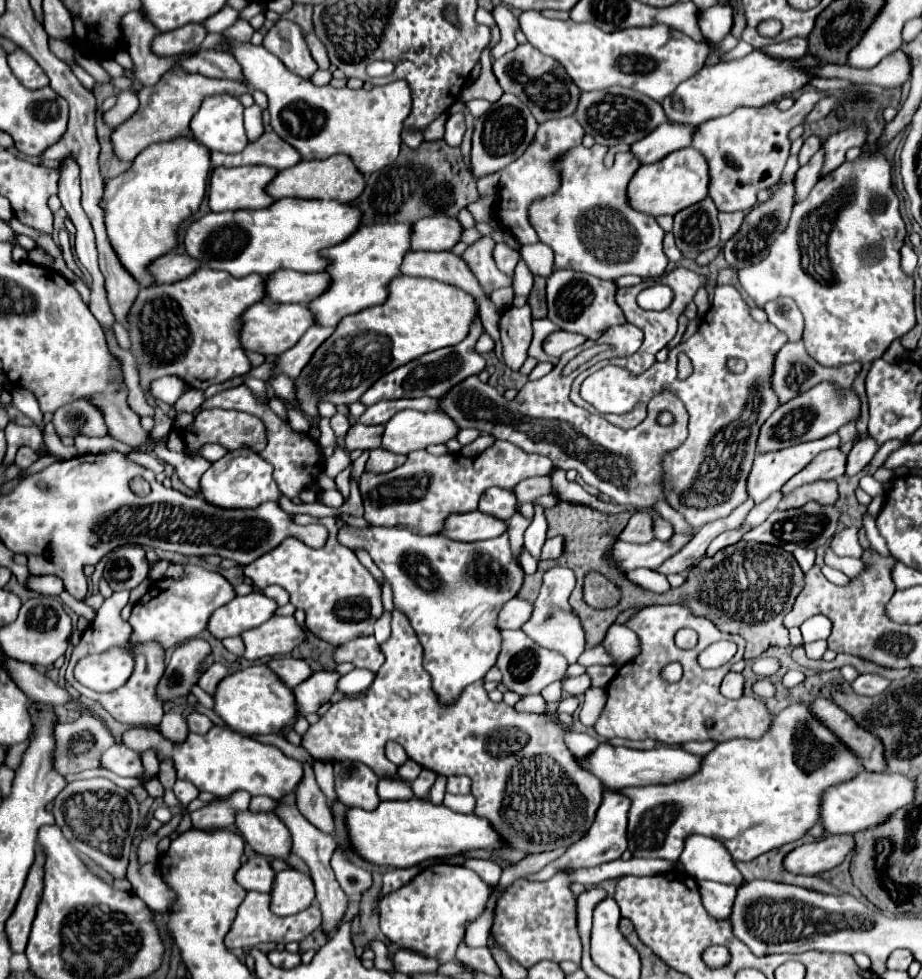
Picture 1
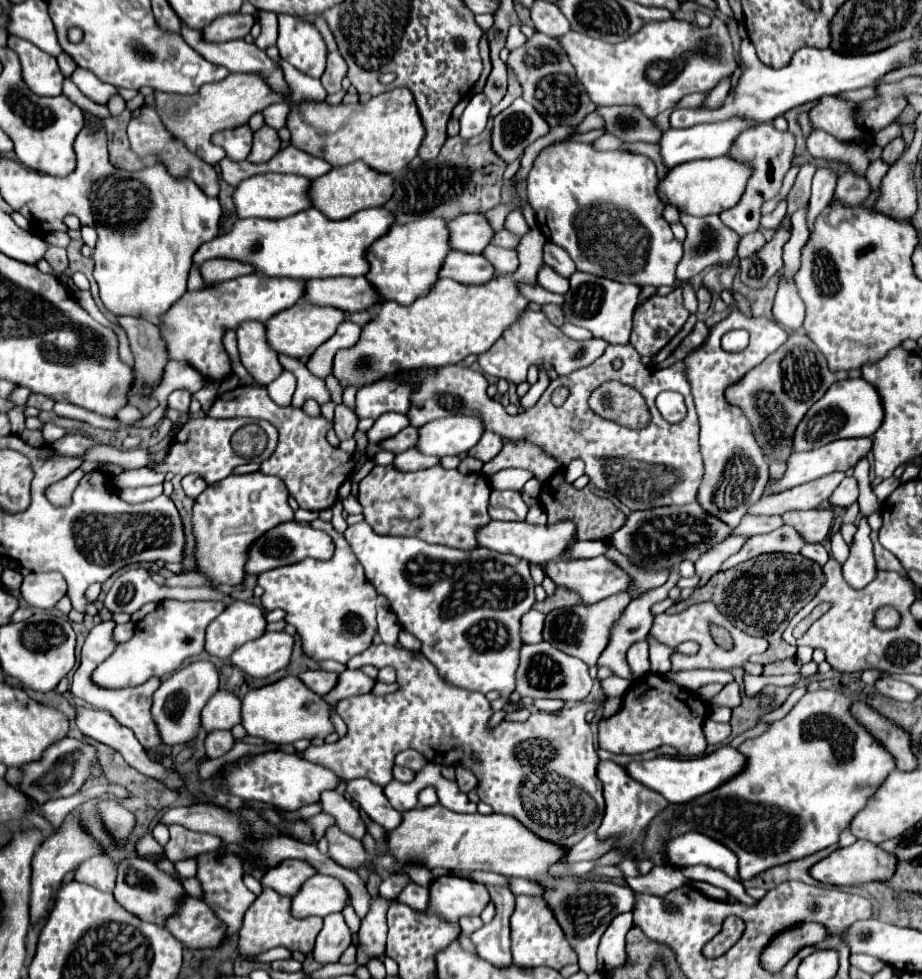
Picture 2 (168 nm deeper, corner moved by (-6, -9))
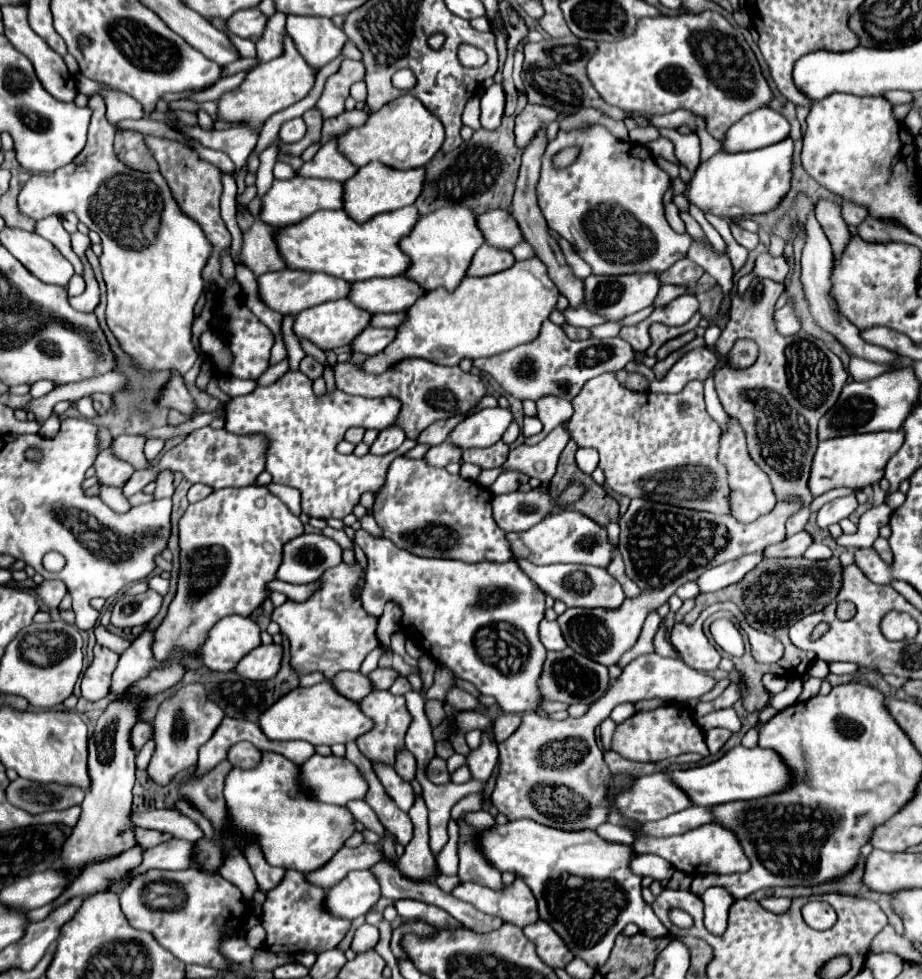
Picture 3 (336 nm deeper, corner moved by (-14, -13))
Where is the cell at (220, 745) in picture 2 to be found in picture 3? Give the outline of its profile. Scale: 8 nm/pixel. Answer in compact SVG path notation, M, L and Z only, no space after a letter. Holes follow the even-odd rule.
M239 742L233 744L229 748L227 760L235 766L235 768L253 768L257 766L257 762L261 760L261 752L259 748L255 748L251 742Z

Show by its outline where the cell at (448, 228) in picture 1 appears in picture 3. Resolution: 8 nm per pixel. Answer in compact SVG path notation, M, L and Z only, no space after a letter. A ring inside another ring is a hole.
M491 210L477 216L479 230L483 232L485 244L491 244L493 248L511 250L515 244L523 240L521 230L509 210Z

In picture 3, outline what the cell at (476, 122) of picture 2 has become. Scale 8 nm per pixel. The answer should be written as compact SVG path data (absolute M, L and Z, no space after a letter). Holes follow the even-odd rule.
M501 84L489 86L481 96L481 128L495 130L501 124L505 106L505 94Z

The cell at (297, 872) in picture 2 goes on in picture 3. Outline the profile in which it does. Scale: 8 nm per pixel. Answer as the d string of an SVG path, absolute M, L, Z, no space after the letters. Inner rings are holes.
M361 844L357 848L343 846L327 864L323 864L323 868L317 868L315 872L307 872L305 878L309 884L315 884L317 888L329 890L351 870L371 868L381 858L383 858L381 844Z

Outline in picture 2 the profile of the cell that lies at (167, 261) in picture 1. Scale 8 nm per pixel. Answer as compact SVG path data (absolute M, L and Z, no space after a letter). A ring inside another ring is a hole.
M213 258L213 260L203 262L203 266L201 266L201 274L203 274L207 286L219 284L223 280L231 280L237 276L245 276L251 272L255 272L255 268L251 264L231 260L231 258Z

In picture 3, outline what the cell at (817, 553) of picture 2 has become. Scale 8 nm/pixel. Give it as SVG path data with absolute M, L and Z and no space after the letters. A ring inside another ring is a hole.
M811 544L807 550L805 550L805 554L803 554L805 558L811 558L811 560L827 560L829 556L833 556L831 554L831 550L825 546L825 544Z

